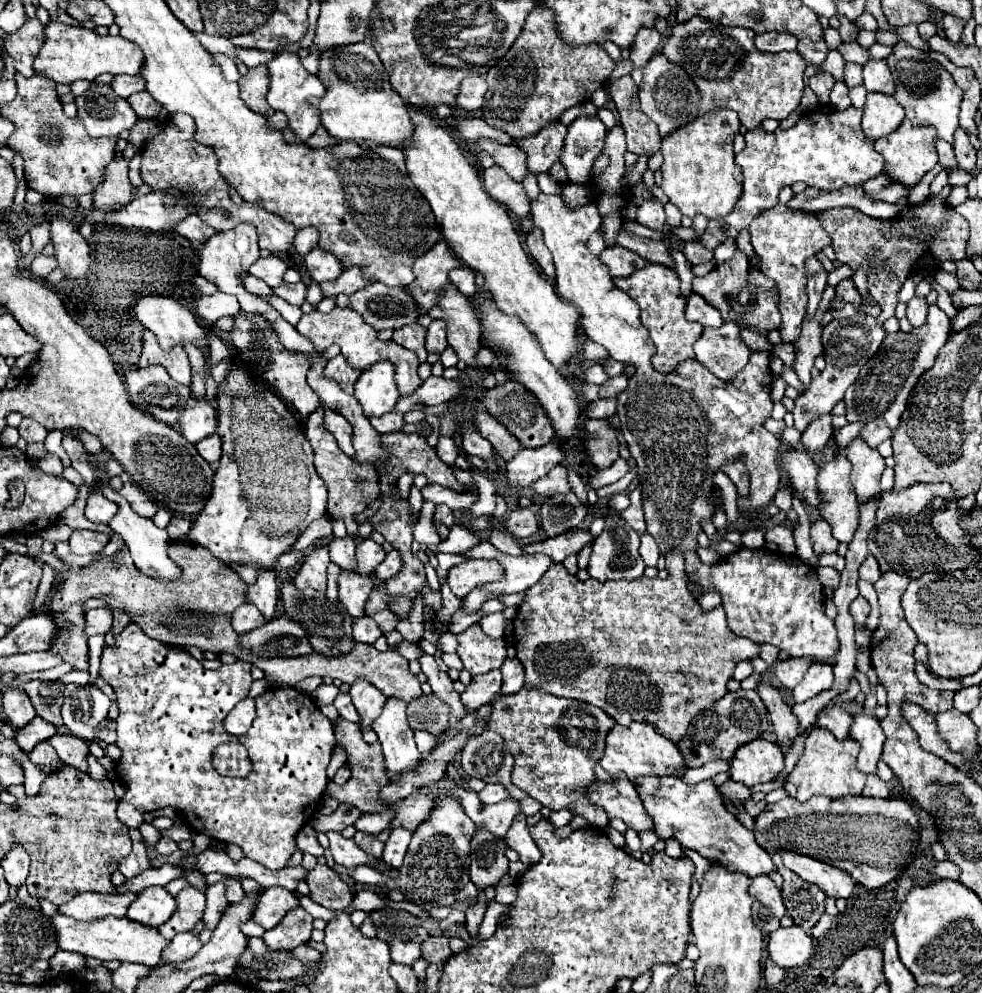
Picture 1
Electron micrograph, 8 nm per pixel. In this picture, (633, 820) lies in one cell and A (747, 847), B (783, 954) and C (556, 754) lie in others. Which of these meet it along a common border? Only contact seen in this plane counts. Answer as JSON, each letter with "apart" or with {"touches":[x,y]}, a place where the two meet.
{"A":{"touches":[645,807]},"B":"apart","C":{"touches":[596,804]}}

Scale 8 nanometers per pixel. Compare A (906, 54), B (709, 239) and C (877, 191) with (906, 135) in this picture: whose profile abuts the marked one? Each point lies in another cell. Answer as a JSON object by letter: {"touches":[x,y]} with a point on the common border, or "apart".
{"A":{"touches":[923,125]},"B":{"touches":[881,156]},"C":{"touches":[897,180]}}

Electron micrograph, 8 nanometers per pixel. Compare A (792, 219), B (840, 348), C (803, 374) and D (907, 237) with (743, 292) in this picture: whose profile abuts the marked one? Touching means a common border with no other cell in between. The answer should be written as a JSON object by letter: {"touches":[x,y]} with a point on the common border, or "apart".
{"A":{"touches":[779,310]},"B":"apart","C":"apart","D":"apart"}

